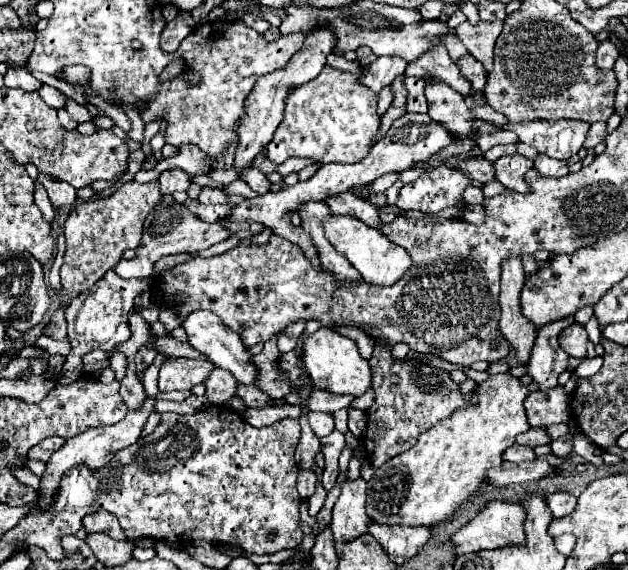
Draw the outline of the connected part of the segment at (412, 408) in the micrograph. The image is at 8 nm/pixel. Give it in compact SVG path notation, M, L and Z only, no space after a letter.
M377 339L373 341L375 349L369 365L373 369L375 401L367 409L367 429L363 435L363 445L373 469L379 469L385 461L411 449L417 437L437 425L437 421L447 419L453 415L453 411L471 405L475 391L463 395L459 383L449 377L449 371L417 359L395 359L391 355L391 345L381 345L381 341Z

